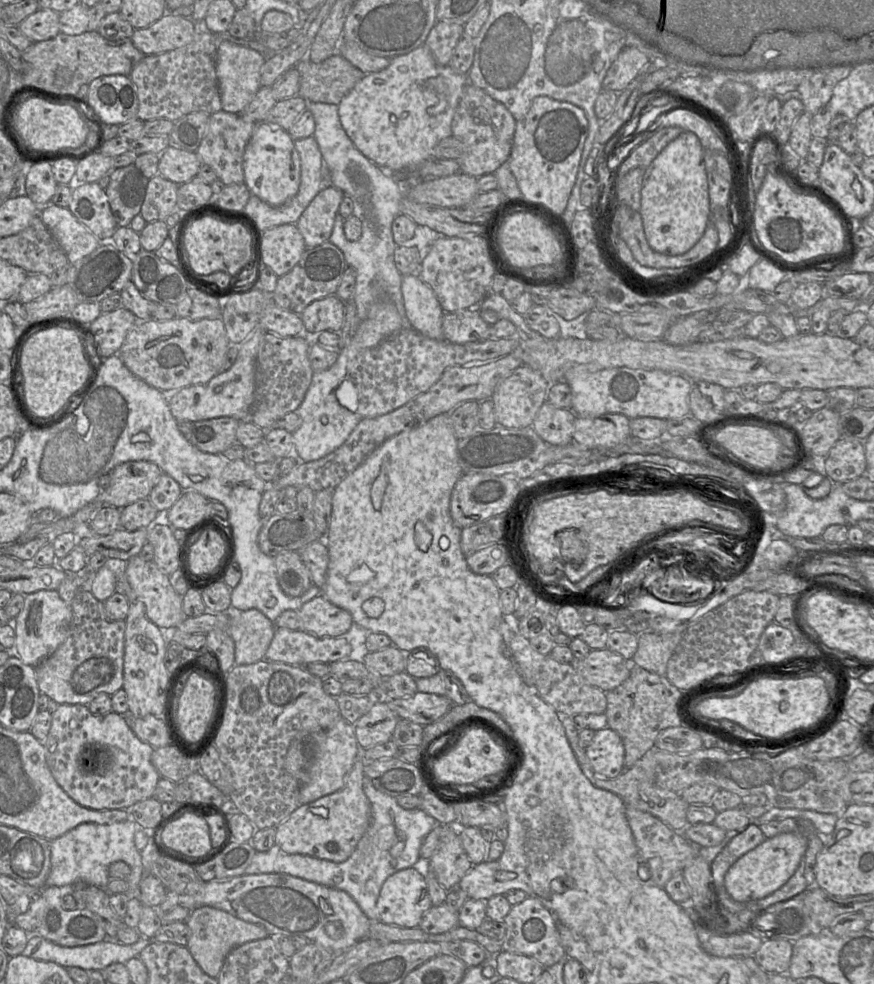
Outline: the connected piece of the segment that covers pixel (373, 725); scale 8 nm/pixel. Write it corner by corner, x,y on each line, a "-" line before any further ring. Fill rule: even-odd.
375,702
354,724
360,749
390,741
399,719
385,702

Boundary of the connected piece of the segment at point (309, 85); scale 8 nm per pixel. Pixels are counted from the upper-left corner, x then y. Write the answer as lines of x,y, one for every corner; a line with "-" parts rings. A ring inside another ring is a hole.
339,53
320,63
303,59
295,67
300,74
298,95
314,103
338,105
365,75

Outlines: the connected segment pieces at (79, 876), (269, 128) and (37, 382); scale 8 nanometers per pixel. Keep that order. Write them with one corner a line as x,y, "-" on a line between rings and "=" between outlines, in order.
129,818
122,822
107,824
82,823
62,836
50,840
51,868
46,886
72,886
86,883
90,886
105,889
109,880
108,868
114,862
125,862
131,868
126,878
128,890
125,893
136,895
140,882
147,876
143,871
141,852
135,846
137,823
=
266,122
256,124
243,157
244,183
252,195
271,206
282,206
298,191
300,167
295,141
288,131
=
52,328
25,341
17,357
17,393
26,416
43,420
57,411
68,396
79,389
89,374
88,356
75,330

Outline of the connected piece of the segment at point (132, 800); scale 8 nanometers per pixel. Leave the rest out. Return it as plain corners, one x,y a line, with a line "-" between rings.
60,704
56,708
56,710
52,712
52,724
45,741
40,742
44,745
46,762
56,782
74,801
90,809
128,809
137,802
153,797
156,785
159,779
161,778
158,771
151,762
151,756
154,751
154,748
151,745
141,741
135,735
135,733
131,730
123,715
120,715
113,711
104,716
99,716
92,714
89,711
87,705

